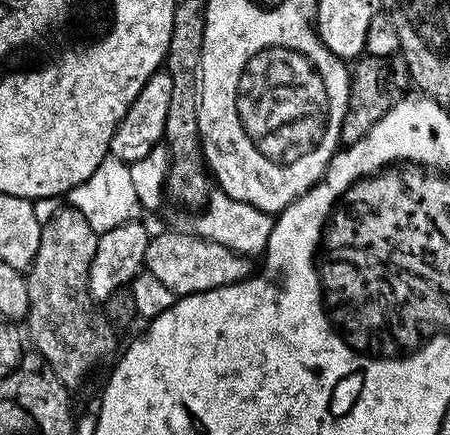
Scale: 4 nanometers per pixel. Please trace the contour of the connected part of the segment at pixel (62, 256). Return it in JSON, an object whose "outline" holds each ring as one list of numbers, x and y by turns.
{"outline":[[69,204,63,206,63,210,58,210,50,219,45,219,40,236,40,248,24,278,30,301,30,311,24,323,24,330,28,335,29,345,40,356,44,356,52,372,60,376,66,387,75,388,74,386,80,385,113,352,116,328,106,318,105,309,100,308,99,303,91,298,88,288,88,272,92,256,96,256,99,234,94,231,92,224,88,224,88,220,84,220,84,215,79,210]]}

